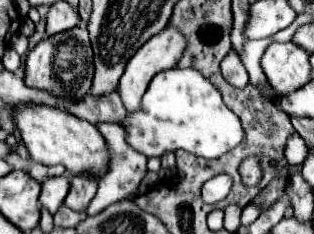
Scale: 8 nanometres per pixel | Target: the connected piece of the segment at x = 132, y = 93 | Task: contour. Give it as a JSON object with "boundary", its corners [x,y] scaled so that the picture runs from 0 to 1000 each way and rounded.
{"boundary":[[[529,111],[516,137],[490,145],[490,154],[408,256],[408,274],[401,274],[401,291],[395,291],[395,316],[389,316],[389,333],[382,333],[382,359],[376,359],[376,393],[382,393],[389,436],[395,436],[395,453],[401,453],[408,479],[439,470],[446,427],[452,427],[452,410],[459,410],[459,393],[465,393],[478,342],[484,342],[503,308],[535,299],[535,291],[554,291],[554,282],[573,265],[586,214],[592,214],[592,154],[580,154],[561,111]]]}

